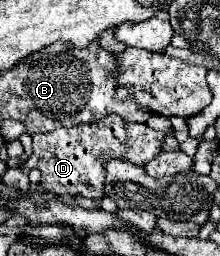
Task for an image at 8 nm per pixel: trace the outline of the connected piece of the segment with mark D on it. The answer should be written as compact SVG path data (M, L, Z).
M108 115L92 125L78 125L72 129L54 129L50 133L32 135L34 153L24 163L28 169L40 169L40 187L56 195L84 195L84 197L104 197L104 177L106 163L112 159L124 159L136 165L144 165L162 153L162 143L166 131L156 131L148 125L136 125L124 121L120 115Z

